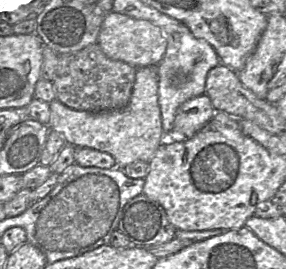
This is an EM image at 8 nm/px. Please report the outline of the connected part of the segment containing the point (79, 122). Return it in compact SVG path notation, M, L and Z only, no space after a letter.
M155 66L137 68L129 103L122 109L98 112L75 110L57 98L49 105L50 129L61 134L68 144L111 154L118 168L136 161L149 162L164 138L158 102L158 74Z

